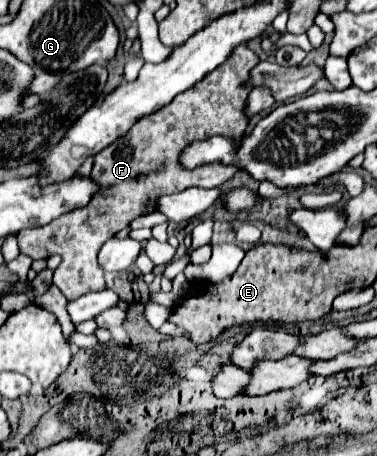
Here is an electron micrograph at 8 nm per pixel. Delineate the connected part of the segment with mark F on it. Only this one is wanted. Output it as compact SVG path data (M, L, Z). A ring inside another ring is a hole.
M248 45L236 47L236 51L232 51L232 55L228 57L228 63L222 63L220 67L216 67L216 71L210 71L202 79L202 83L196 83L196 87L176 95L176 99L172 99L172 103L164 105L160 111L138 119L132 125L132 129L128 131L128 135L124 135L116 143L108 145L104 151L100 151L94 157L94 167L92 167L90 177L96 179L96 183L102 187L102 191L98 195L94 195L92 201L86 207L76 209L72 213L66 213L66 215L58 217L56 221L48 223L46 227L20 231L18 233L20 253L24 253L32 259L46 259L48 255L54 255L54 253L62 255L62 263L58 265L58 269L54 273L54 285L64 293L66 299L78 299L84 293L104 289L106 287L104 285L104 271L98 267L96 255L98 255L100 247L106 243L106 239L110 239L120 229L128 227L132 219L154 211L156 199L162 193L164 195L178 193L178 191L184 191L188 187L204 187L204 189L218 187L236 173L236 171L232 171L232 167L224 167L224 165L204 165L204 167L198 167L194 171L186 171L178 165L178 153L186 145L190 145L192 141L208 139L210 135L224 135L224 137L234 137L234 139L240 139L244 135L244 129L248 125L248 117L246 117L244 109L246 109L248 93L252 91L252 87L248 87L246 81L248 81L252 67L256 67L258 61L260 61L258 55L252 49L248 49Z

